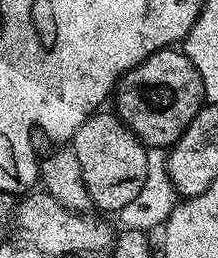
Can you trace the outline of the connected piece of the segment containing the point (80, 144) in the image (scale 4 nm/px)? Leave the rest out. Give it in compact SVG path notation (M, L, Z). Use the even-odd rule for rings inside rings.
M95 112L74 131L71 148L79 161L81 177L92 206L115 215L136 202L151 159L147 157L149 153L146 146L124 125L118 114L105 112Z

